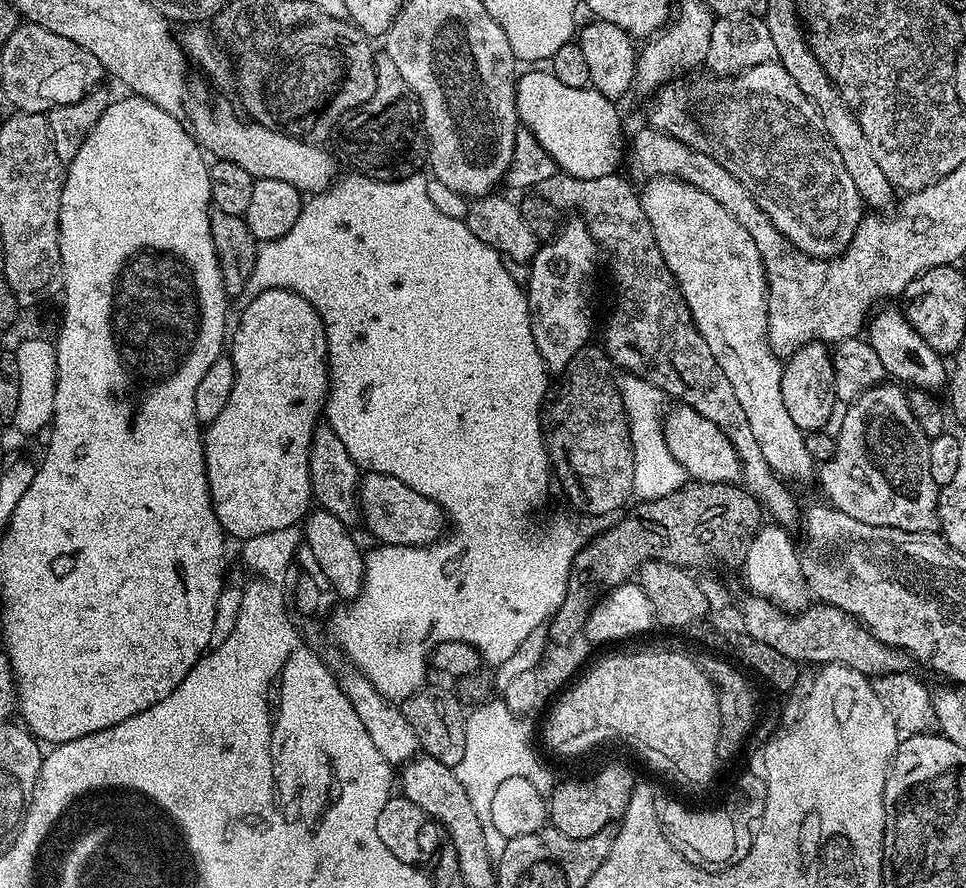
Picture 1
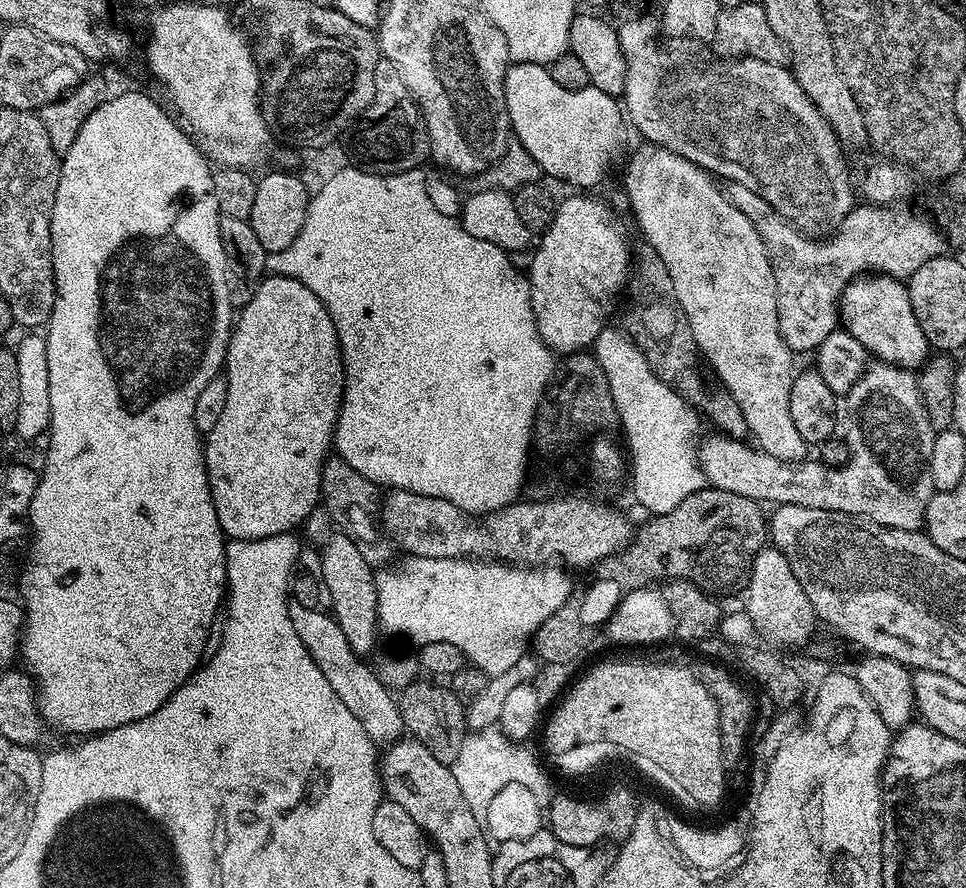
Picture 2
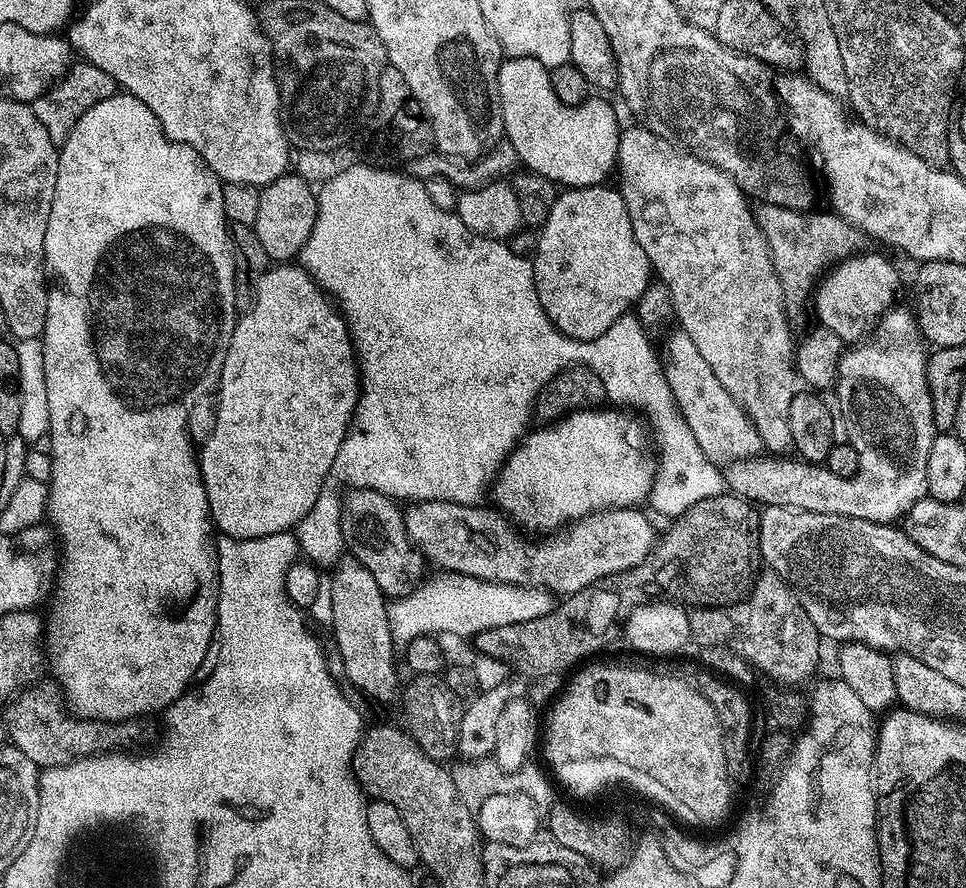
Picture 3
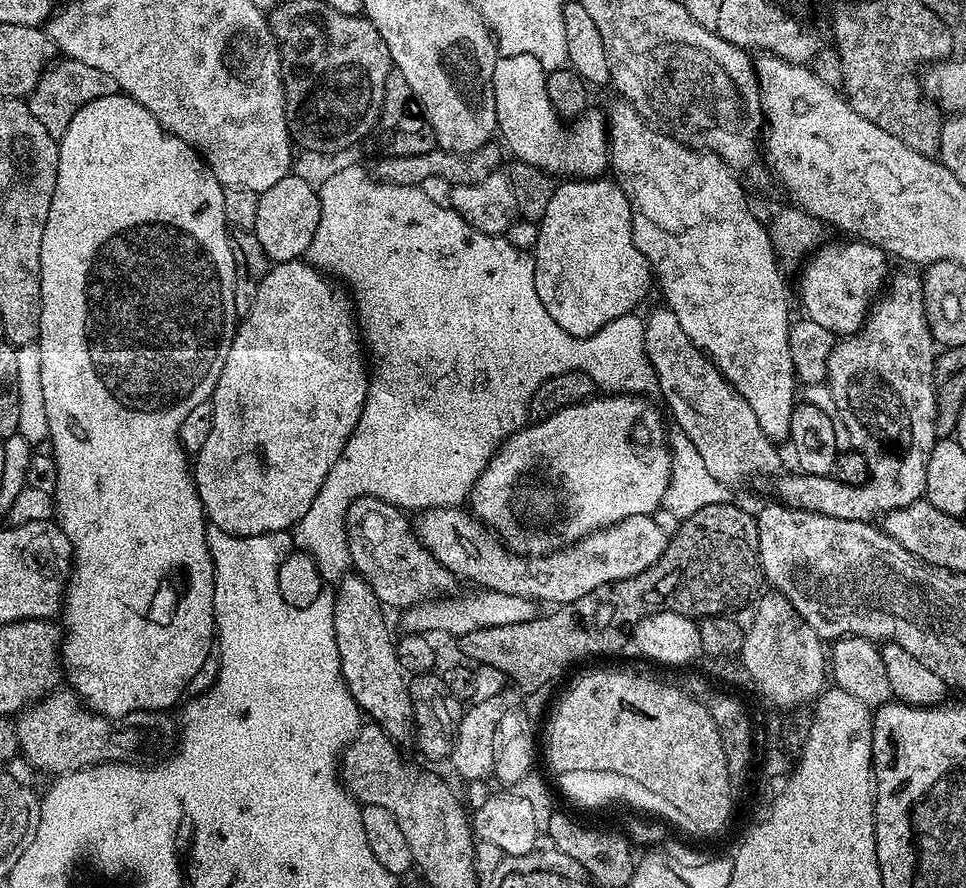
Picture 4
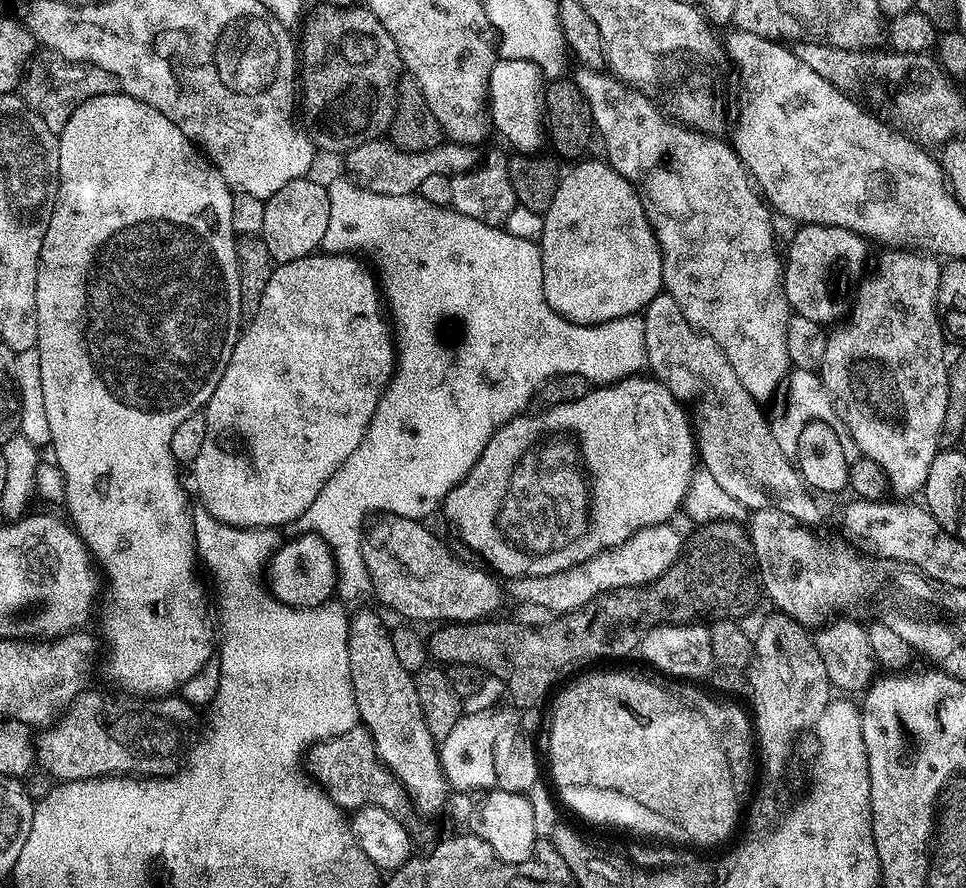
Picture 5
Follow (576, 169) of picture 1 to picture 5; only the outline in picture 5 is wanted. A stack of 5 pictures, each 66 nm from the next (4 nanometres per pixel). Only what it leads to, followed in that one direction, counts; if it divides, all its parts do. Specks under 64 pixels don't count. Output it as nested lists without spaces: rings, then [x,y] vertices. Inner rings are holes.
[[[497,59],[488,80],[489,119],[493,129],[502,134],[503,138],[520,154],[534,154],[544,144],[544,75],[536,64],[528,60]]]

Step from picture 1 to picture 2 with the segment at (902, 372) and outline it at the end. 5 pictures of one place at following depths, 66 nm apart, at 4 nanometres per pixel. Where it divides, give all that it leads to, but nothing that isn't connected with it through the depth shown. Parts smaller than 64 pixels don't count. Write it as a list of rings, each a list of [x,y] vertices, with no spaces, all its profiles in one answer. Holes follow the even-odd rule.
[[[865,274],[850,281],[838,301],[838,320],[877,361],[919,370],[930,359],[930,345],[918,318],[914,318],[907,287],[893,276]]]

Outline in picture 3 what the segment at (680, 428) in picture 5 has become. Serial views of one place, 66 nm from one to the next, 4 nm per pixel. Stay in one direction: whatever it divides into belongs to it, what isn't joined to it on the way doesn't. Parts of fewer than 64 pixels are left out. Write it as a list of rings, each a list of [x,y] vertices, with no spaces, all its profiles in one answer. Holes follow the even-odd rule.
[[[573,410],[557,419],[554,426],[540,426],[537,432],[529,431],[516,445],[498,478],[500,500],[505,505],[500,504],[505,509],[512,508],[510,516],[513,521],[530,528],[554,530],[591,512],[605,508],[630,508],[647,501],[652,477],[650,460],[648,464],[643,450],[636,448],[635,438],[624,433],[628,420],[619,416],[624,414],[600,411],[604,410]]]

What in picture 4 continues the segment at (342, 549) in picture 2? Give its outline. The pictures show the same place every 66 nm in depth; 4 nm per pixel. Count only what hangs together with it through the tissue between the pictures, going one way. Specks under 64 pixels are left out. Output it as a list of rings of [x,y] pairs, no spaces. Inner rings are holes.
[[[359,574],[344,575],[334,590],[336,601],[332,604],[330,623],[334,626],[344,685],[371,723],[379,726],[394,741],[411,741],[414,736],[412,699],[408,693],[406,673],[396,657],[396,640],[384,617],[385,605],[380,603],[368,581]]]

